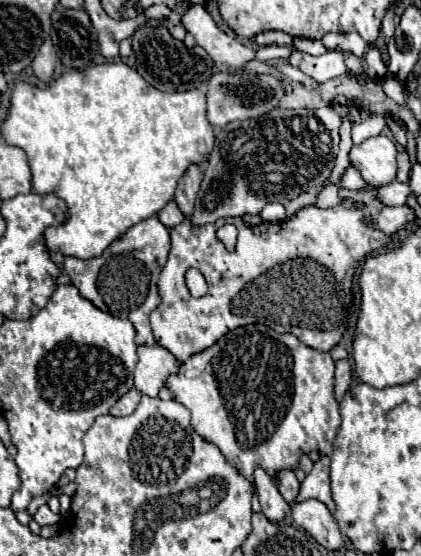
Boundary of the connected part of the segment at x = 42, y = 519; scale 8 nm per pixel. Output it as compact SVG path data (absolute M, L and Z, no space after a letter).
M41 505L37 509L37 513L33 515L33 519L43 527L43 525L55 525L55 523L59 523L61 515L55 515L55 513L51 513L51 509L47 505Z

